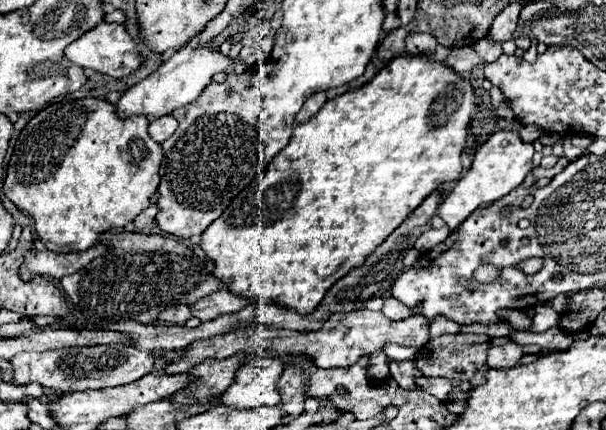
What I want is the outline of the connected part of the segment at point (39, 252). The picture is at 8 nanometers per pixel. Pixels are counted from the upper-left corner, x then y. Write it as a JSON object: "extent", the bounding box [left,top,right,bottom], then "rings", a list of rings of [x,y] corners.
{"extent":[19,239,105,281],"rings":[[[35,239],[33,241],[33,249],[25,253],[25,261],[23,261],[21,269],[19,269],[19,277],[23,281],[31,281],[37,275],[61,279],[63,275],[77,273],[87,263],[91,263],[95,257],[99,257],[101,253],[105,253],[105,247],[101,247],[97,243],[97,245],[93,245],[87,251],[59,255],[59,253],[49,251],[45,245],[41,245],[41,241]]]}

